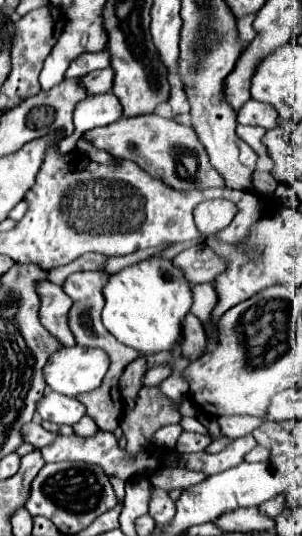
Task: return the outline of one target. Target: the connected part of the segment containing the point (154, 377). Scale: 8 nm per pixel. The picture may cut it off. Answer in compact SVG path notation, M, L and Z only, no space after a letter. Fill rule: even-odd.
M159 365L159 367L153 367L153 369L147 369L145 373L145 379L143 379L143 385L145 387L157 387L163 379L167 379L171 375L171 367L167 365Z

